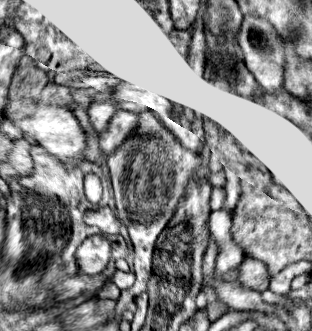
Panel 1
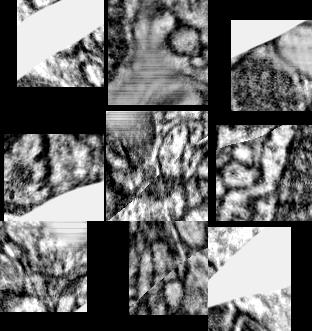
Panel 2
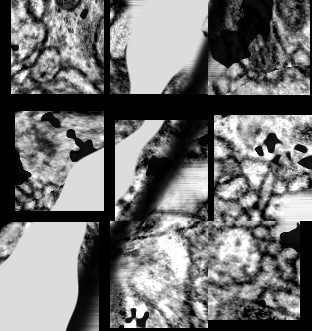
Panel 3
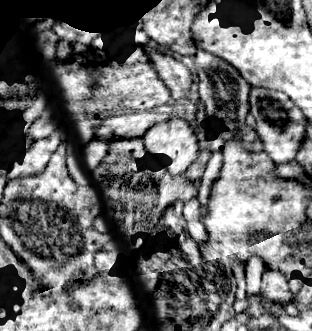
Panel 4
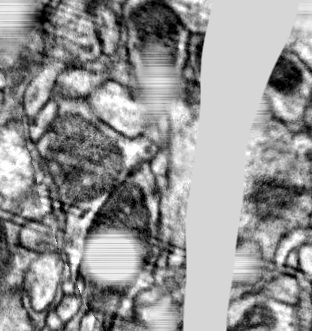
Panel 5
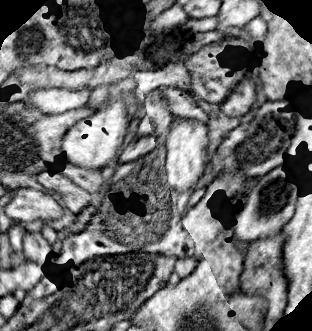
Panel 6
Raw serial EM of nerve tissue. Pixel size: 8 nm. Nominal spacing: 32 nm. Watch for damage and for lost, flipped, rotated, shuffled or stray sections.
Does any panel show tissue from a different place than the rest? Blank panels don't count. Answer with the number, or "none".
3

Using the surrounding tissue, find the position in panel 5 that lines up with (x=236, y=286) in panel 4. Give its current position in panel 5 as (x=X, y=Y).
(x=157, y=254)

